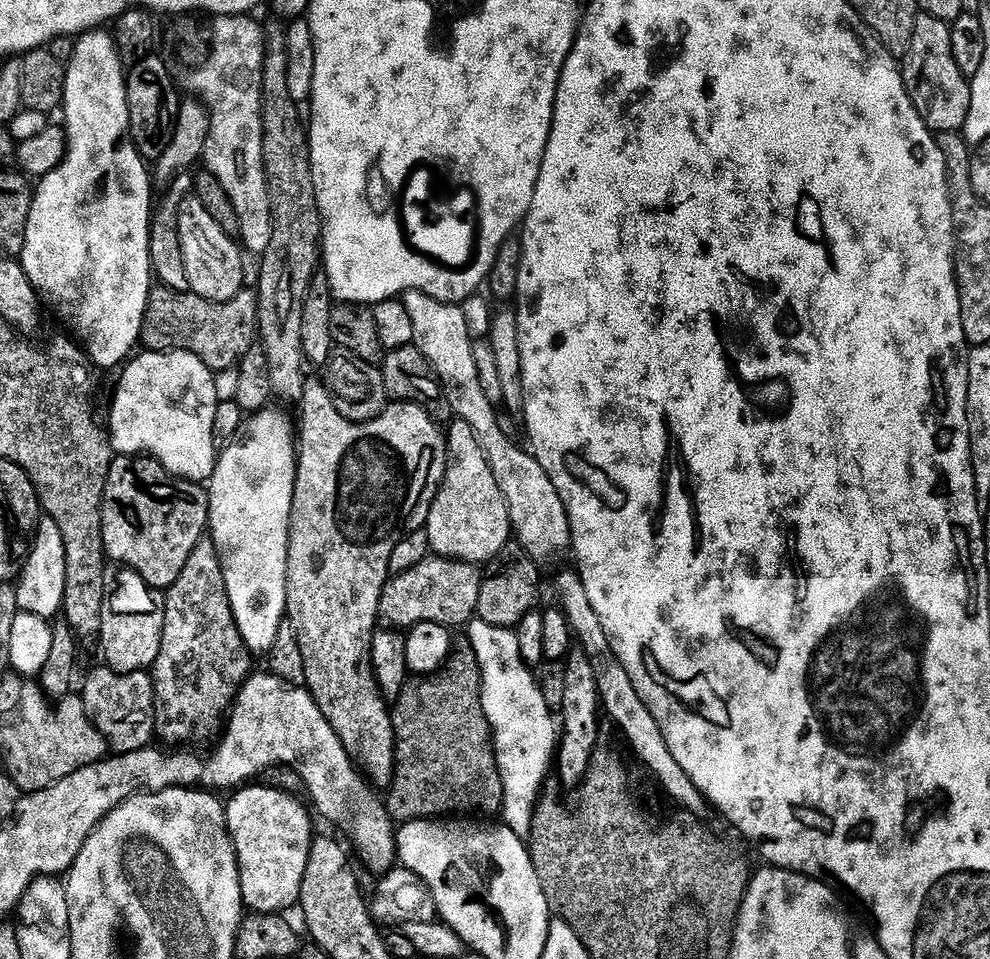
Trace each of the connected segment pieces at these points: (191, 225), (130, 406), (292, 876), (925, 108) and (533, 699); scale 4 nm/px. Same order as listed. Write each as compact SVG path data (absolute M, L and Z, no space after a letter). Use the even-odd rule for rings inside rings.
M187 198L181 202L176 231L185 259L186 278L190 291L215 304L225 304L245 287L244 256L240 248L228 237L228 232L212 217L212 212L200 200Z
M183 350L164 351L168 352L144 352L140 357L137 355L123 365L119 373L120 385L117 386L116 397L112 400L112 428L110 427L112 446L120 454L147 454L181 480L207 482L212 478L212 471L216 469L218 420L212 417L212 412L208 412L208 416L196 416L196 412L176 412L176 408L168 408L168 396L176 396L176 388L195 387L192 380L188 380L188 384L176 384L176 380L168 376L168 372L197 372L200 375L203 362L194 354Z
M236 796L227 801L228 827L231 829L236 864L240 868L240 885L245 909L253 913L284 914L287 908L295 909L300 903L302 878L314 839L312 820L308 812L292 796Z
M917 15L916 29L908 43L908 54L903 57L904 85L912 105L918 110L922 122L934 134L959 133L970 110L972 86L969 77L959 72L951 49L951 27L936 17Z
M474 618L468 622L466 633L477 655L479 673L482 675L481 704L492 728L494 752L504 791L502 820L510 830L514 830L514 834L527 838L532 835L532 819L536 805L542 799L540 791L544 788L544 779L548 772L550 776L558 751L558 724L553 709L552 712L548 709L543 690L536 685L533 673L521 657L513 629L490 626L485 620Z

